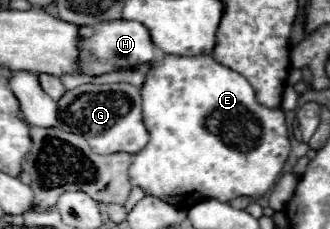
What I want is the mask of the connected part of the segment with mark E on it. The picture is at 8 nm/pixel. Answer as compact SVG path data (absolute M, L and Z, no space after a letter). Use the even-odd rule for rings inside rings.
M165 54L161 60L149 64L145 82L141 86L141 98L143 98L143 124L149 132L149 142L141 152L135 154L129 166L129 180L133 186L143 188L145 194L161 198L163 202L179 208L187 208L193 202L205 198L217 198L221 202L229 202L237 196L259 198L267 190L271 190L273 184L277 182L281 168L289 156L285 112L281 108L271 110L261 106L255 100L251 84L239 72L225 68L209 54L201 56ZM225 124L233 126L233 130L223 132ZM229 134L237 136L239 142L233 142Z

